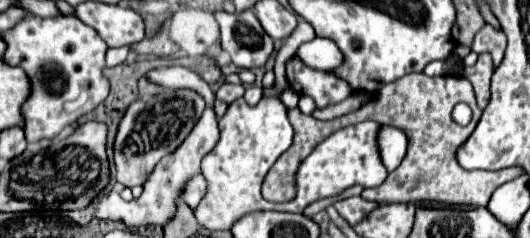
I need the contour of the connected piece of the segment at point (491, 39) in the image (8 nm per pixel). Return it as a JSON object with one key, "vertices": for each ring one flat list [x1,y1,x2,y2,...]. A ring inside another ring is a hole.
{"vertices":[[483,26,475,38,473,38,473,44,471,44,471,50,481,54,481,52,491,52,493,56,493,66,497,68,501,64,501,58,503,58,503,52,505,52,505,44,507,44,507,38,503,34,503,30,493,30,491,26]]}

